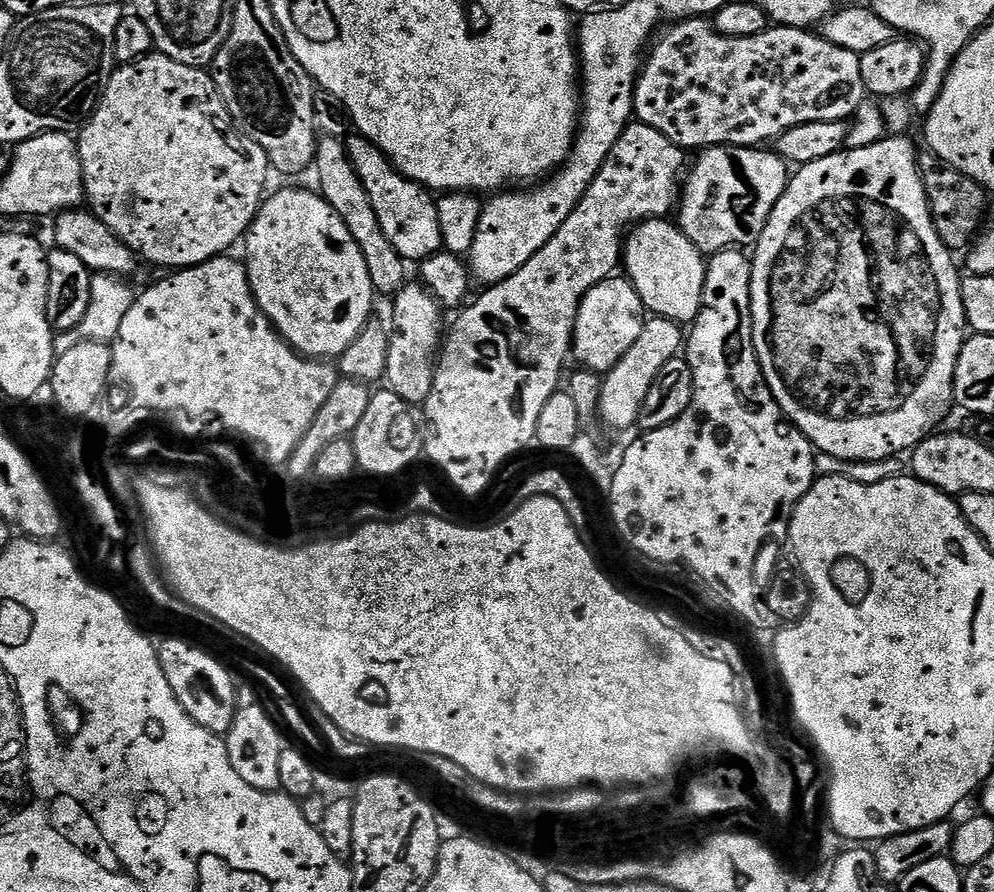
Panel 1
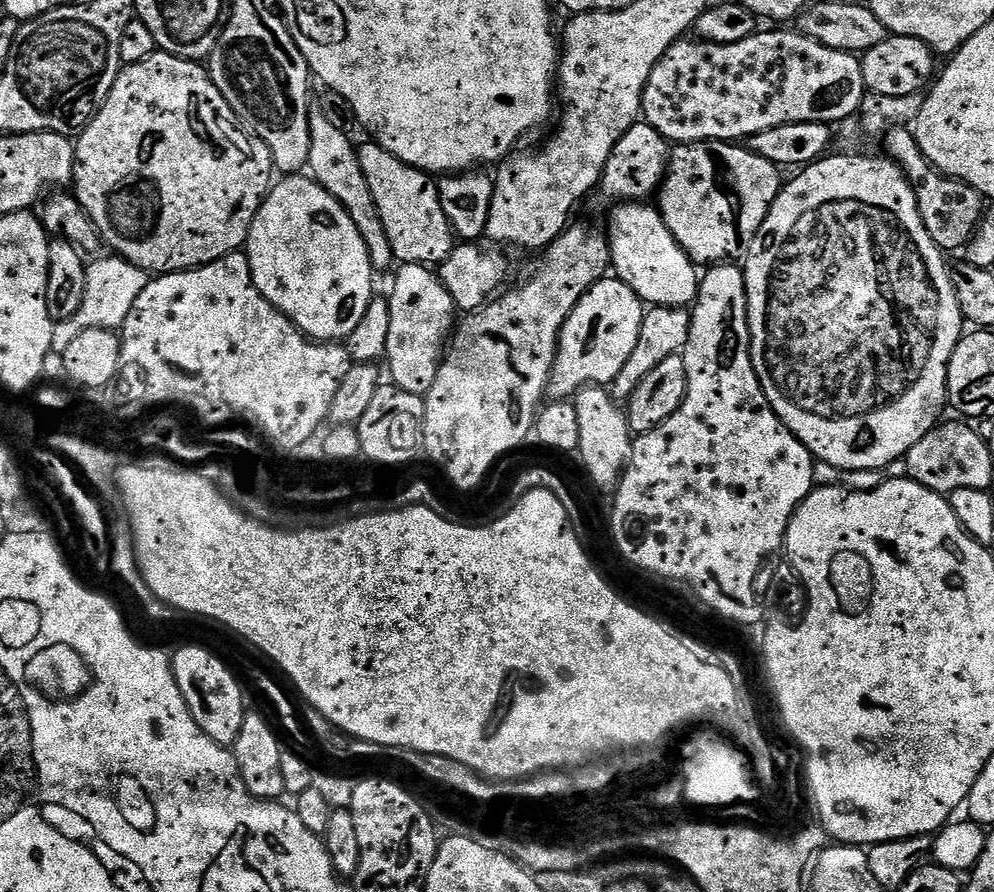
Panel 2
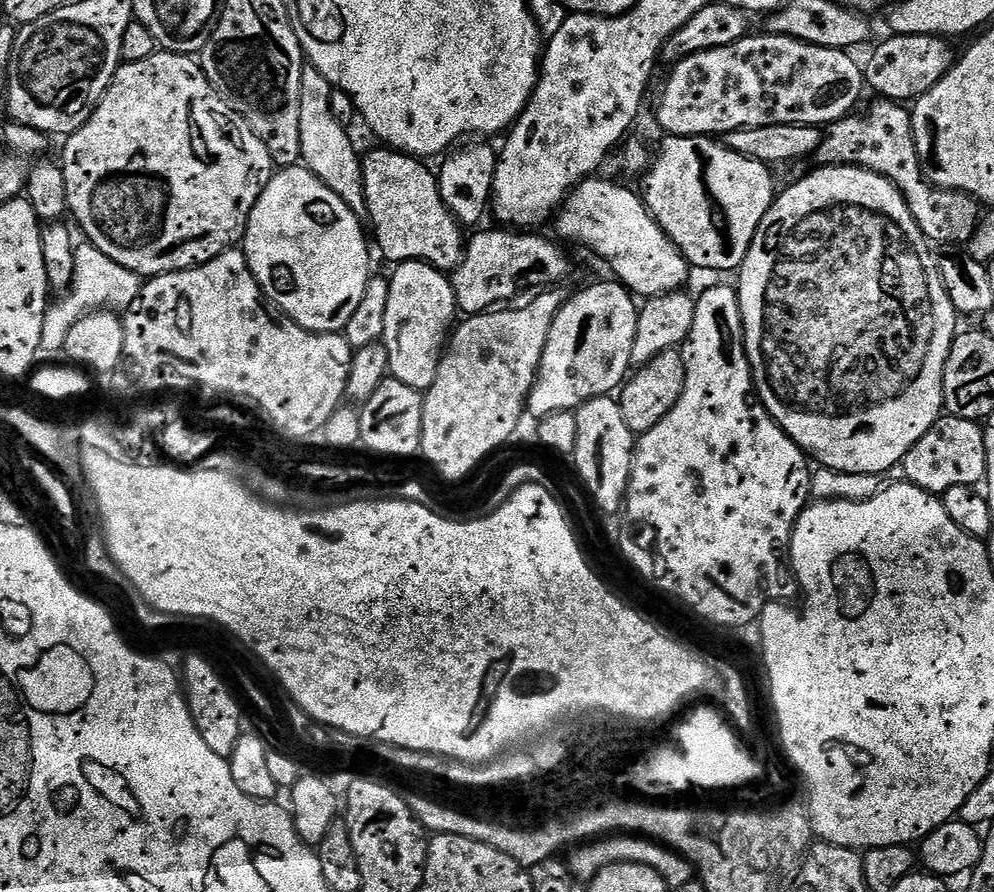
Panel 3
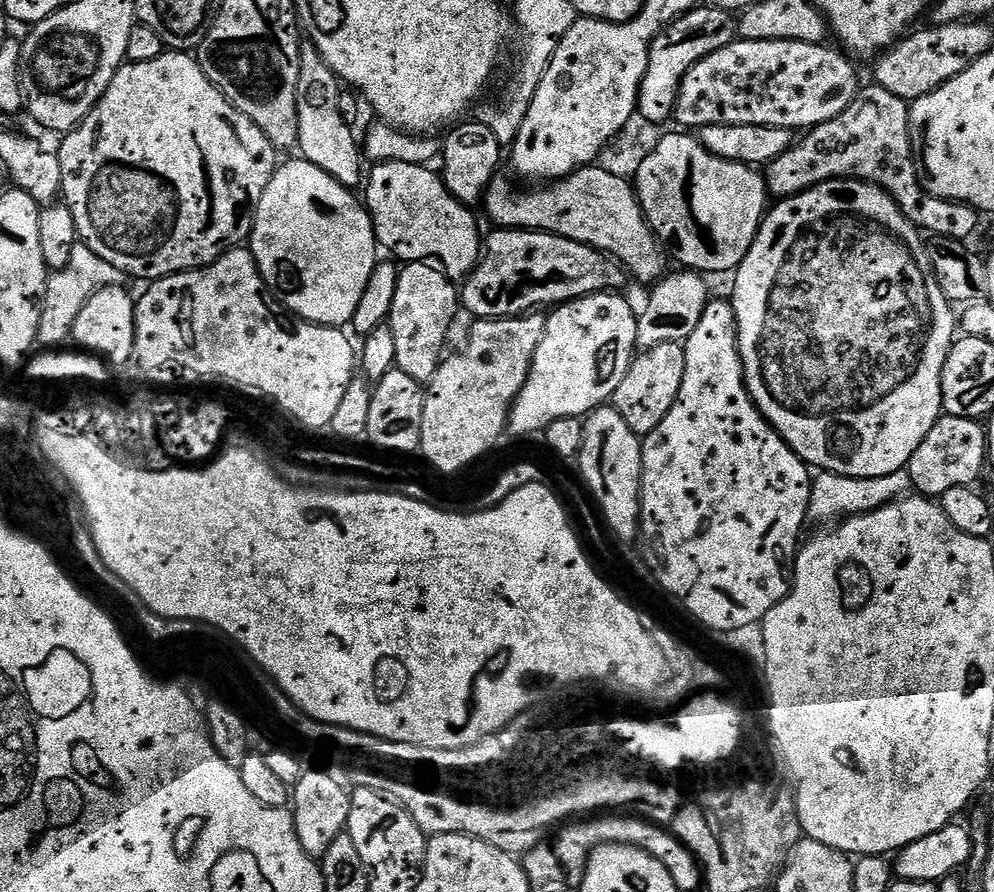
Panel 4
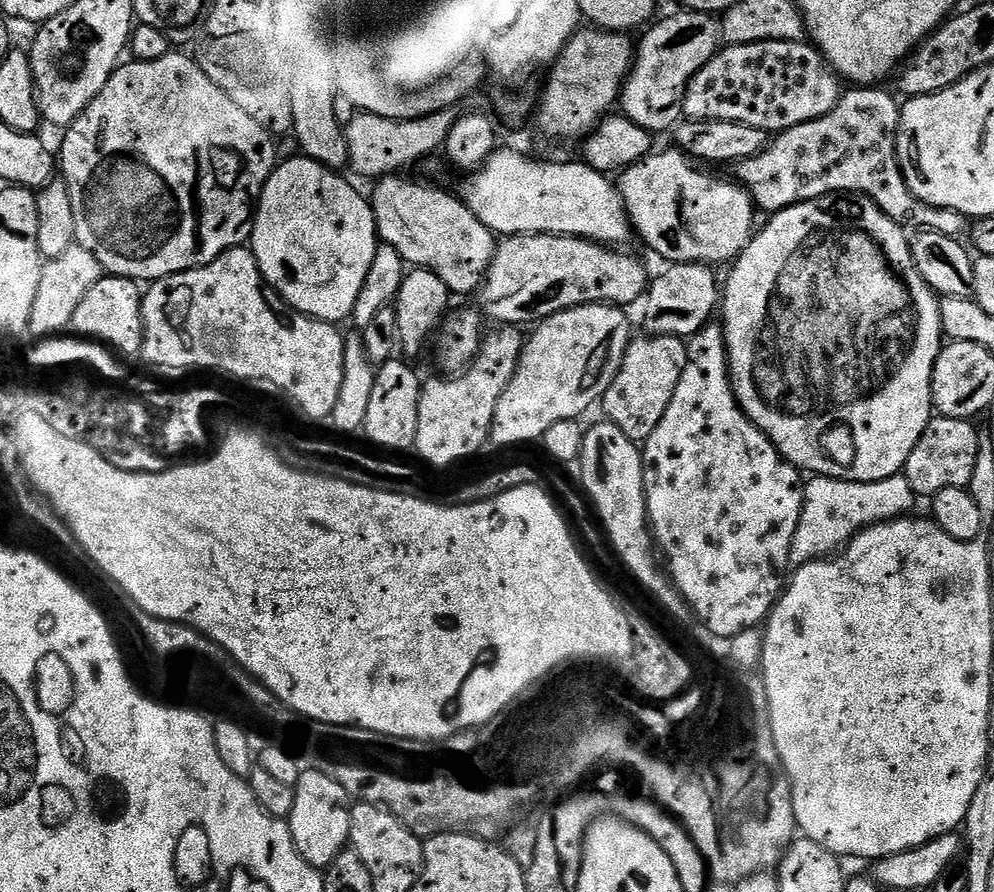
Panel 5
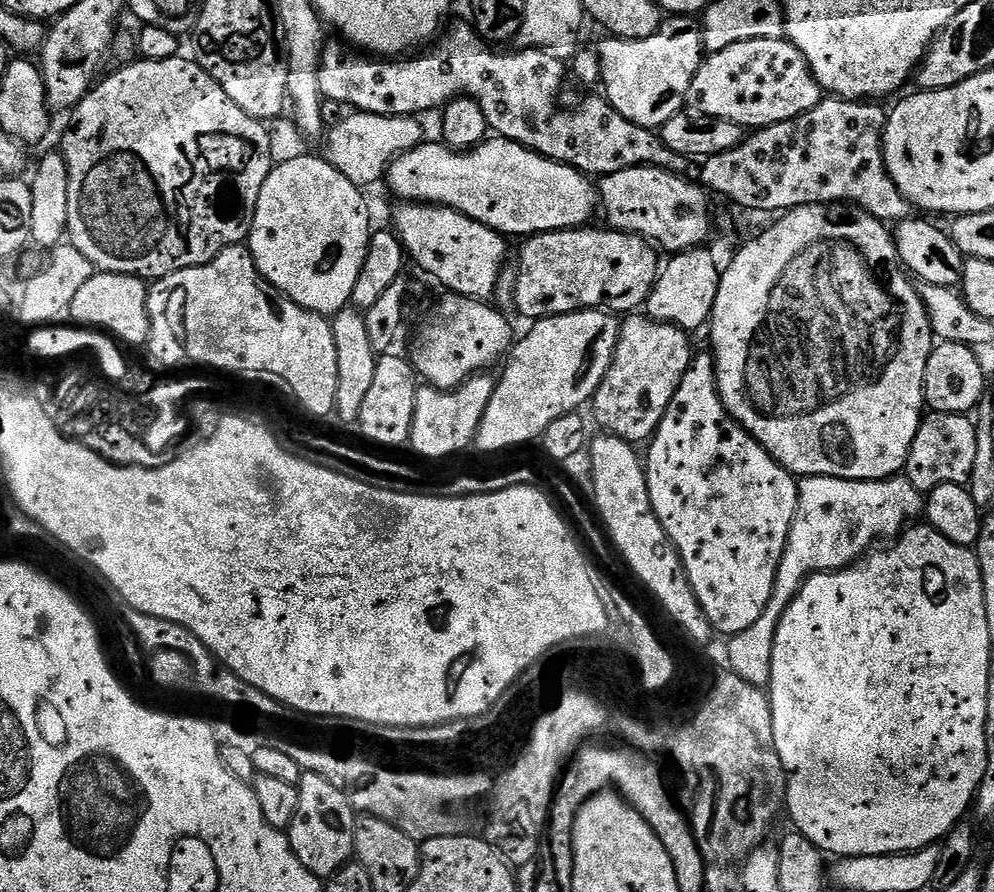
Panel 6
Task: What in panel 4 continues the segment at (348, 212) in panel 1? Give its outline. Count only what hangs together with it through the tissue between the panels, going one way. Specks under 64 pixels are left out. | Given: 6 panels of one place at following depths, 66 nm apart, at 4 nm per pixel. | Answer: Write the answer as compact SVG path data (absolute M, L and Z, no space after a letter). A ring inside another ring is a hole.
M304 42L300 45L300 65L298 66L298 88L296 90L296 102L298 104L298 152L303 159L308 160L314 166L318 166L318 170L326 170L326 174L330 174L330 178L334 178L339 184L344 185L345 188L350 188L353 190L359 189L359 184L362 184L362 172L360 176L360 160L362 161L362 150L358 145L358 138L356 142L354 133L354 128L347 125L346 122L342 120L342 115L340 115L338 110L339 98L342 93L341 81L336 79L336 75L330 70L330 66L326 61L320 57L320 51L318 51L311 42Z

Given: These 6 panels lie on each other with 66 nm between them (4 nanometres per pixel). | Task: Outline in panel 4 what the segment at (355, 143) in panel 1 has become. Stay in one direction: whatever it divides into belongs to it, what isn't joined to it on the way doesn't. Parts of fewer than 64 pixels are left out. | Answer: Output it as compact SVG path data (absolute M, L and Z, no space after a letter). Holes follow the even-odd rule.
M386 161L377 163L372 169L373 172L366 176L366 188L368 184L368 200L366 199L366 207L369 216L372 217L372 228L376 231L376 242L381 249L384 248L388 252L393 252L397 256L395 259L400 262L425 261L431 262L433 265L439 266L445 276L453 282L463 281L475 270L476 265L480 263L482 255L482 232L480 236L480 228L476 225L476 220L472 217L473 209L466 204L459 204L455 198L448 192L448 187L444 184L441 173L439 171L431 172L432 168L423 164L411 164L404 161Z

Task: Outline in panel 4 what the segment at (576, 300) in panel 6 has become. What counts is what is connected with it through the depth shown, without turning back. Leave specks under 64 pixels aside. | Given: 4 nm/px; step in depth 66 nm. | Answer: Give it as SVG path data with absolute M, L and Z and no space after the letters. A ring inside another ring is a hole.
M492 230L496 232L487 233L486 239L482 244L482 255L480 263L476 265L474 271L463 281L462 284L462 308L465 312L468 311L472 318L479 318L482 320L507 320L509 316L526 316L535 313L537 310L544 310L540 308L548 308L547 310L555 309L562 304L569 304L572 300L581 300L583 296L593 296L596 292L609 291L610 284L608 284L608 264L610 265L609 257L605 256L603 252L596 251L595 248L579 244L573 240L567 240L561 236L555 236L549 232L537 232L535 230Z

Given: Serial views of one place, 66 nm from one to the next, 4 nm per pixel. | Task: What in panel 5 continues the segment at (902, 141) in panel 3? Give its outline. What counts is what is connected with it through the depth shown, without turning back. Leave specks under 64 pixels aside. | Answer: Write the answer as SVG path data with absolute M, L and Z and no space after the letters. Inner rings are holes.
M856 86L845 91L840 101L830 110L830 114L822 114L822 118L814 118L810 122L802 122L802 126L790 126L790 130L777 132L768 141L768 145L758 154L739 161L735 165L735 179L740 187L748 191L752 203L767 214L781 212L802 202L817 200L823 196L834 196L845 192L853 192L855 196L870 198L895 224L905 230L923 230L937 232L957 238L965 235L969 227L969 217L958 214L958 210L946 210L938 206L930 206L916 199L910 190L906 178L900 169L896 153L896 131L900 125L901 105L880 86Z

